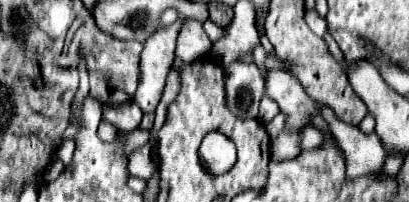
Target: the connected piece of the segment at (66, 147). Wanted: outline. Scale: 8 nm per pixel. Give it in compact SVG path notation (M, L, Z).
M64 140L63 144L57 150L57 157L64 163L65 166L68 166L71 163L73 158L73 153L75 150L74 140Z

